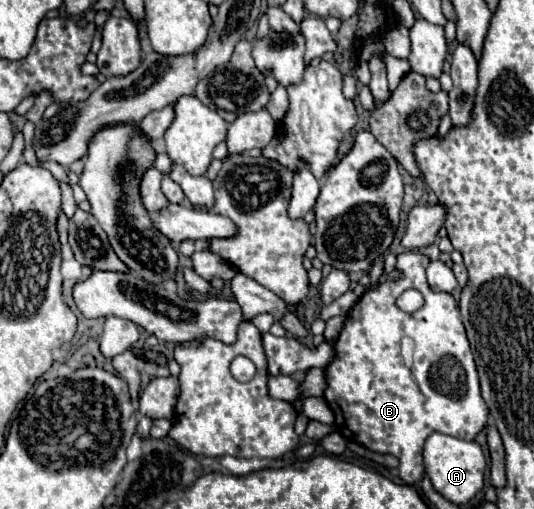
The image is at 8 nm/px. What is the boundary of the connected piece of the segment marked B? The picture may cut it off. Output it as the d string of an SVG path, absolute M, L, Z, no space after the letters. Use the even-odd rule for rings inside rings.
M404 252L398 256L398 262L396 262L396 268L400 268L404 272L404 278L398 280L398 282L380 282L380 276L382 276L382 268L384 264L382 262L374 262L368 276L370 276L370 286L368 290L362 294L362 298L356 302L356 306L350 310L348 318L346 318L346 324L338 336L338 340L334 342L334 358L332 362L324 368L324 374L326 374L326 390L324 390L324 400L328 402L328 406L332 408L336 420L334 420L334 426L336 430L346 438L346 440L352 440L352 442L358 442L362 446L366 446L368 450L372 452L380 452L380 454L392 454L400 460L400 478L406 482L406 484L418 484L422 478L424 478L424 464L422 464L422 446L424 446L424 440L432 434L432 432L444 432L448 436L456 436L456 438L462 438L462 440L474 440L476 434L486 426L488 422L488 406L486 402L482 400L480 396L480 384L478 384L478 374L476 374L476 364L474 364L474 356L472 356L472 350L470 350L470 344L468 344L468 338L466 338L466 330L462 326L462 320L460 320L460 310L458 310L458 304L456 300L452 298L450 292L432 292L432 288L428 288L428 282L426 282L426 276L424 276L424 268L428 266L430 258L422 252ZM408 288L414 288L418 290L422 296L424 296L424 306L412 314L404 314L394 302L396 298L408 290Z

